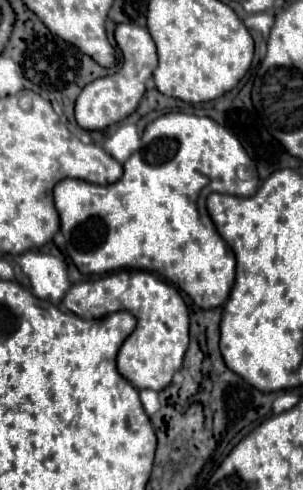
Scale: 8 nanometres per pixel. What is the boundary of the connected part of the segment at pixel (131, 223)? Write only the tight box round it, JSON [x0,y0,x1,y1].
[55,112,259,308]

